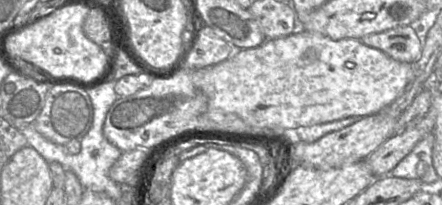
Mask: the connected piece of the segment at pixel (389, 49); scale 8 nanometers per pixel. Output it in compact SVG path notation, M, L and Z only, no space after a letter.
M398 26L360 39L365 45L379 49L396 61L414 63L422 51L422 40L410 26Z

